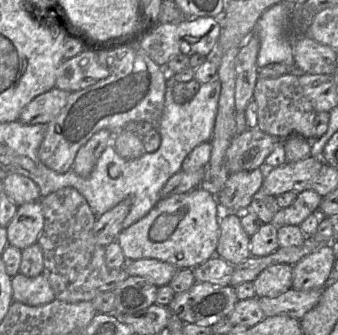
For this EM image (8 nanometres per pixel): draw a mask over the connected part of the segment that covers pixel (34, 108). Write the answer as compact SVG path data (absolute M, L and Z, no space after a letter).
M53 87L28 103L18 120L24 124L48 124L65 107L70 93Z

